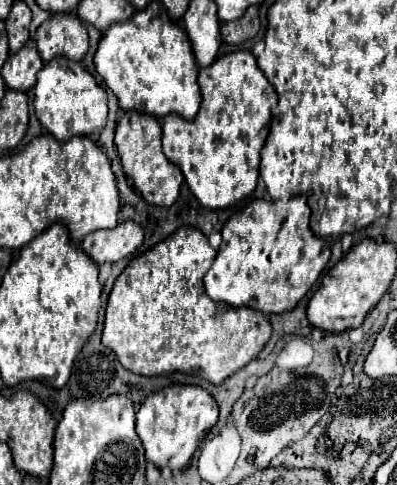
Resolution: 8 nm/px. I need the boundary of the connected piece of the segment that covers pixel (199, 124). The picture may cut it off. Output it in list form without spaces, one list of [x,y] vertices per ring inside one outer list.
[[[233,51],[213,65],[199,69],[203,93],[201,109],[193,121],[171,113],[163,121],[163,153],[185,175],[185,181],[201,205],[225,209],[249,197],[259,179],[259,151],[269,135],[271,111],[277,91],[257,67],[253,53]]]

